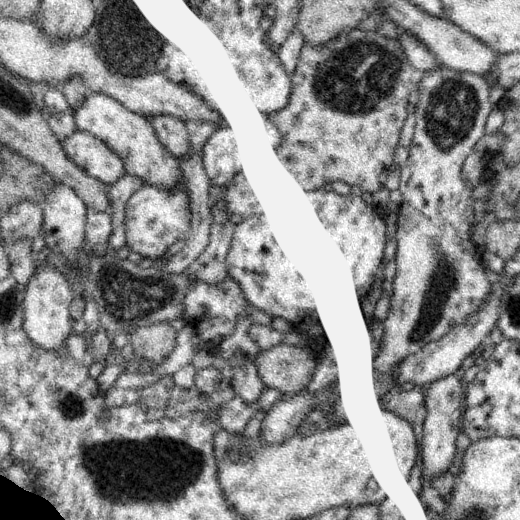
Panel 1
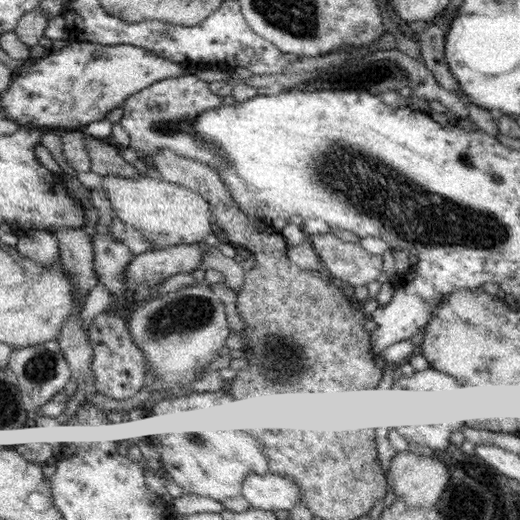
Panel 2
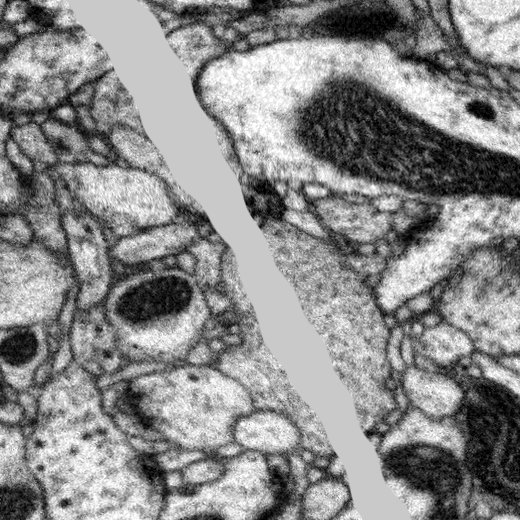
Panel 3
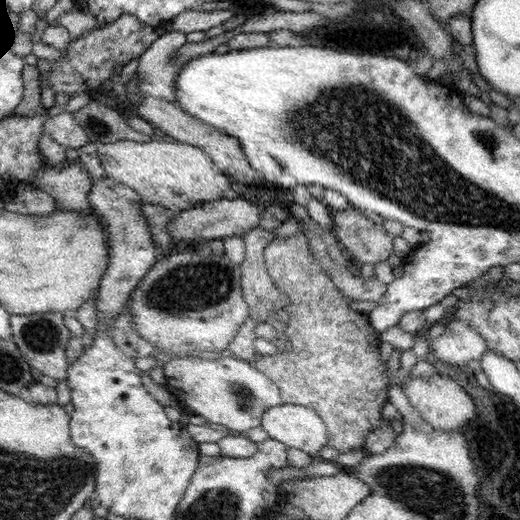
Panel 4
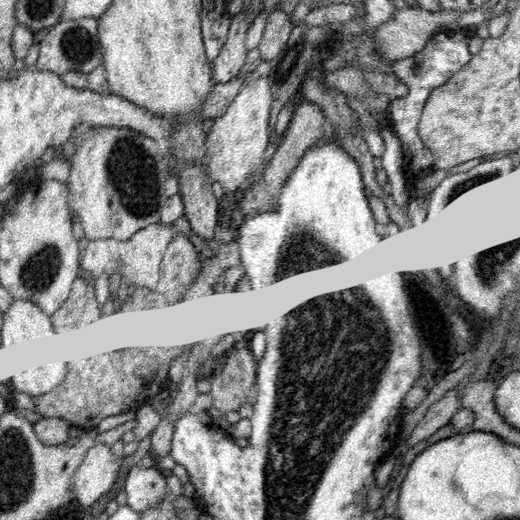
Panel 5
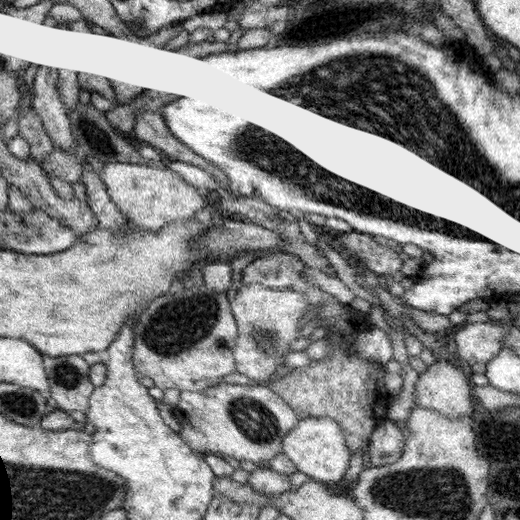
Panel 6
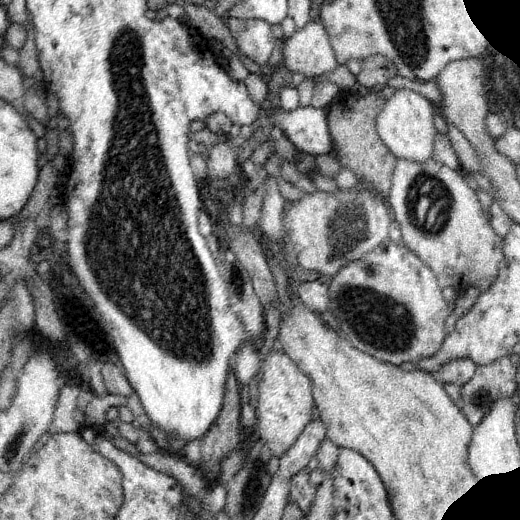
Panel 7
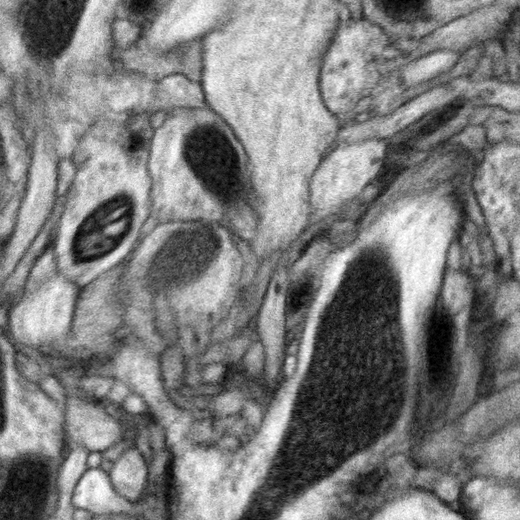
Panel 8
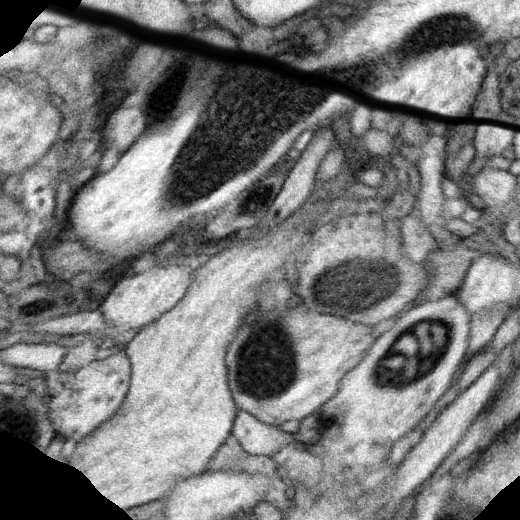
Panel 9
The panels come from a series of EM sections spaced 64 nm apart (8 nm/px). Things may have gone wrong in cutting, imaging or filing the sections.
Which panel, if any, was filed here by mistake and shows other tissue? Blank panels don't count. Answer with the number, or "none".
1

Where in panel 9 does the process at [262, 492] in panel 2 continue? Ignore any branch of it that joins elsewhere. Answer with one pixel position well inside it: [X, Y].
[496, 277]

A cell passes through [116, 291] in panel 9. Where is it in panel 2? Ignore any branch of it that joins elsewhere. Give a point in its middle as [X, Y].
[167, 213]

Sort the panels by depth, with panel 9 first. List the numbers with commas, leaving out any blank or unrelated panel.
9, 8, 7, 6, 5, 4, 3, 2

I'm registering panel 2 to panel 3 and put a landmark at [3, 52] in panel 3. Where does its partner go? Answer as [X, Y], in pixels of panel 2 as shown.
[39, 68]

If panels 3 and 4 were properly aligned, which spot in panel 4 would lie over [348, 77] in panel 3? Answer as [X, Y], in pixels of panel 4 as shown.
[360, 90]

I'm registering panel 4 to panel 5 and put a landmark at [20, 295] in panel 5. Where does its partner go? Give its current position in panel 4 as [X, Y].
[261, 420]

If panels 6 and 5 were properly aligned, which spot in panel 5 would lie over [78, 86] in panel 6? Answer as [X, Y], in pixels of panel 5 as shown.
[338, 26]

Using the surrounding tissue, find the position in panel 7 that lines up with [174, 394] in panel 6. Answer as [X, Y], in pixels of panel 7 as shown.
[447, 293]

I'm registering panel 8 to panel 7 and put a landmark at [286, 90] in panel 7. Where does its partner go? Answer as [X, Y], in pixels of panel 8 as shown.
[132, 412]

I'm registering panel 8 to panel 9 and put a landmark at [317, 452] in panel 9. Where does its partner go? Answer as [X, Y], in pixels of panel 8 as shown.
[122, 116]

